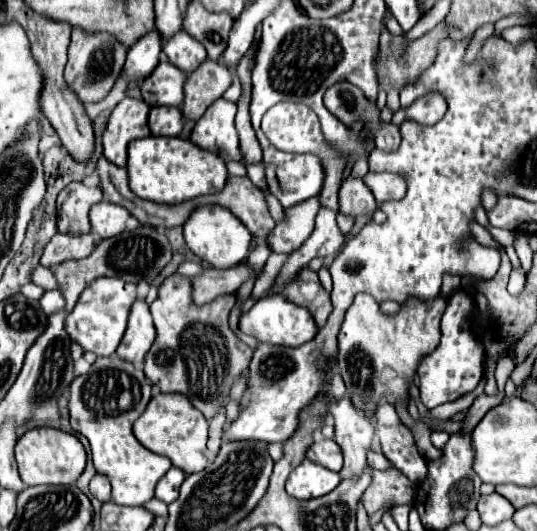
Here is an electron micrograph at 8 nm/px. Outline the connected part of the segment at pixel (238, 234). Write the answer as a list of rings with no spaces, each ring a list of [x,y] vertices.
[[[203,204],[191,212],[187,222],[183,224],[183,236],[193,254],[197,254],[201,260],[207,260],[215,268],[231,268],[241,264],[247,258],[251,232],[243,226],[239,218],[233,216],[231,210],[219,206],[219,204]]]

